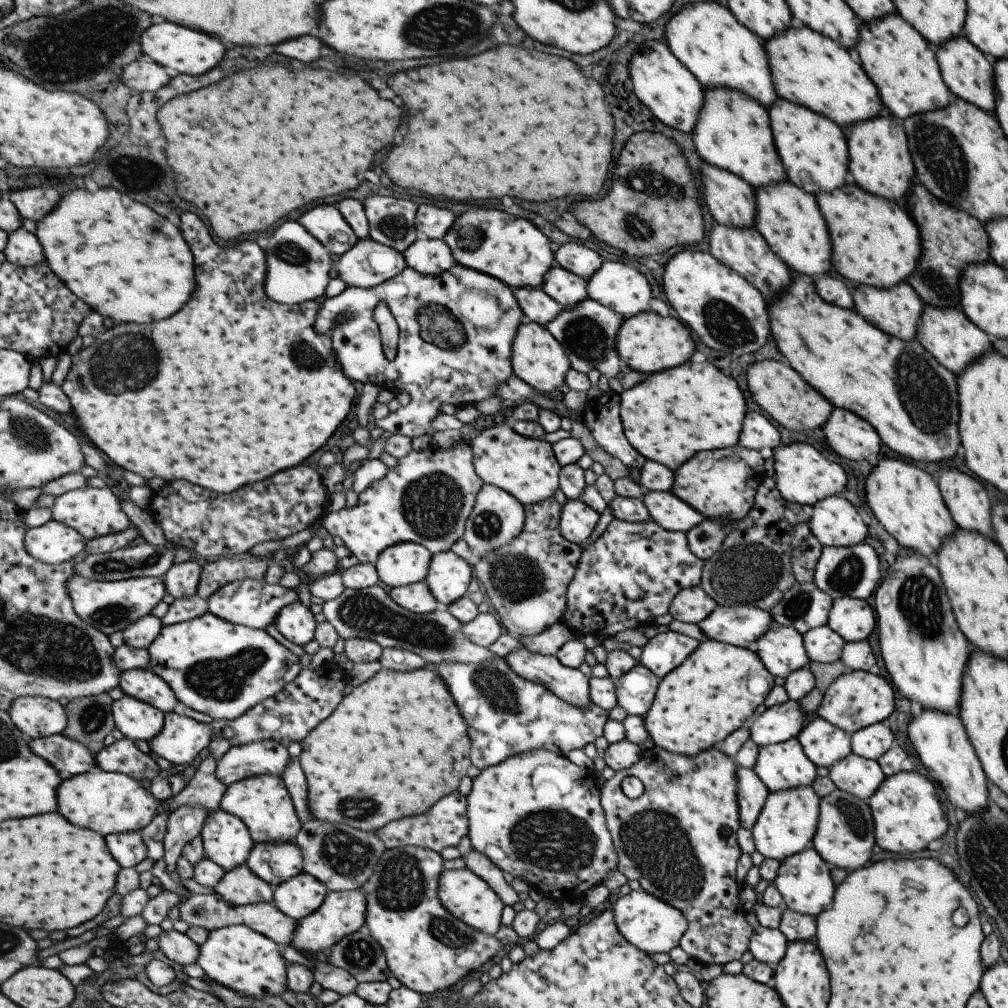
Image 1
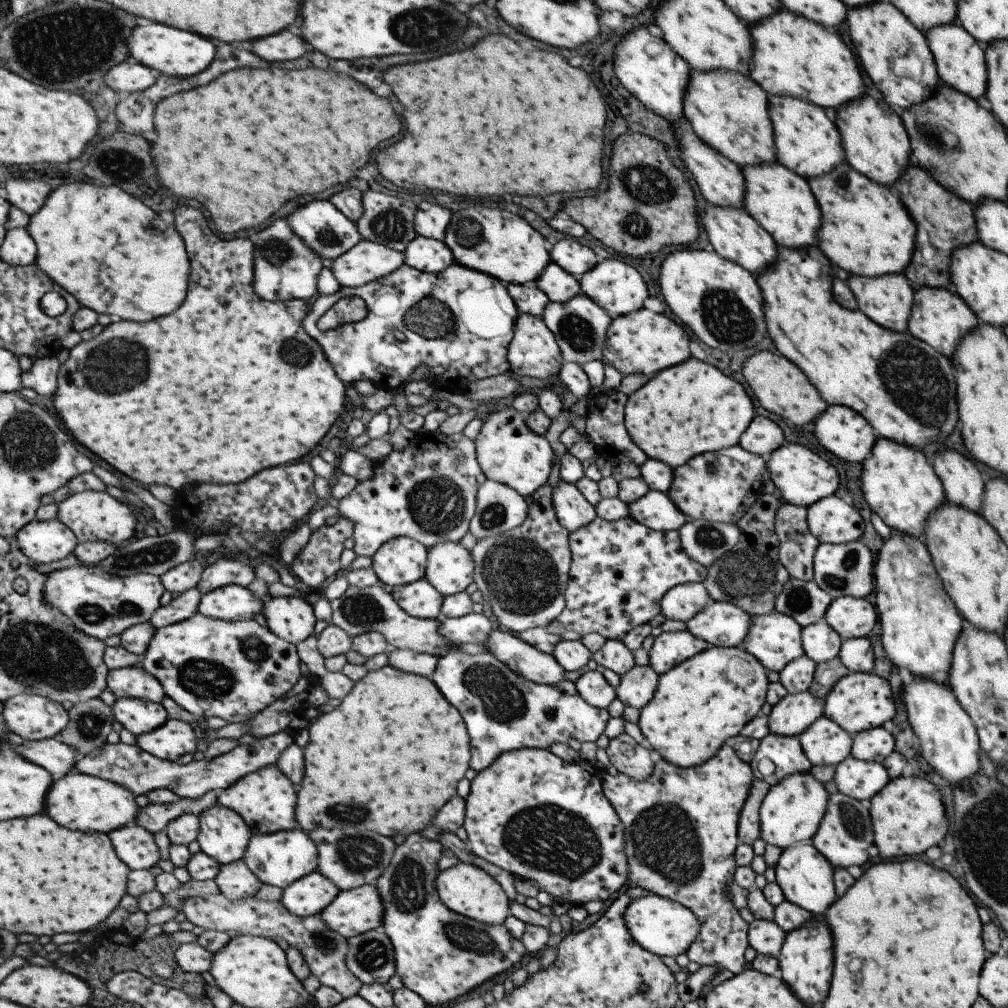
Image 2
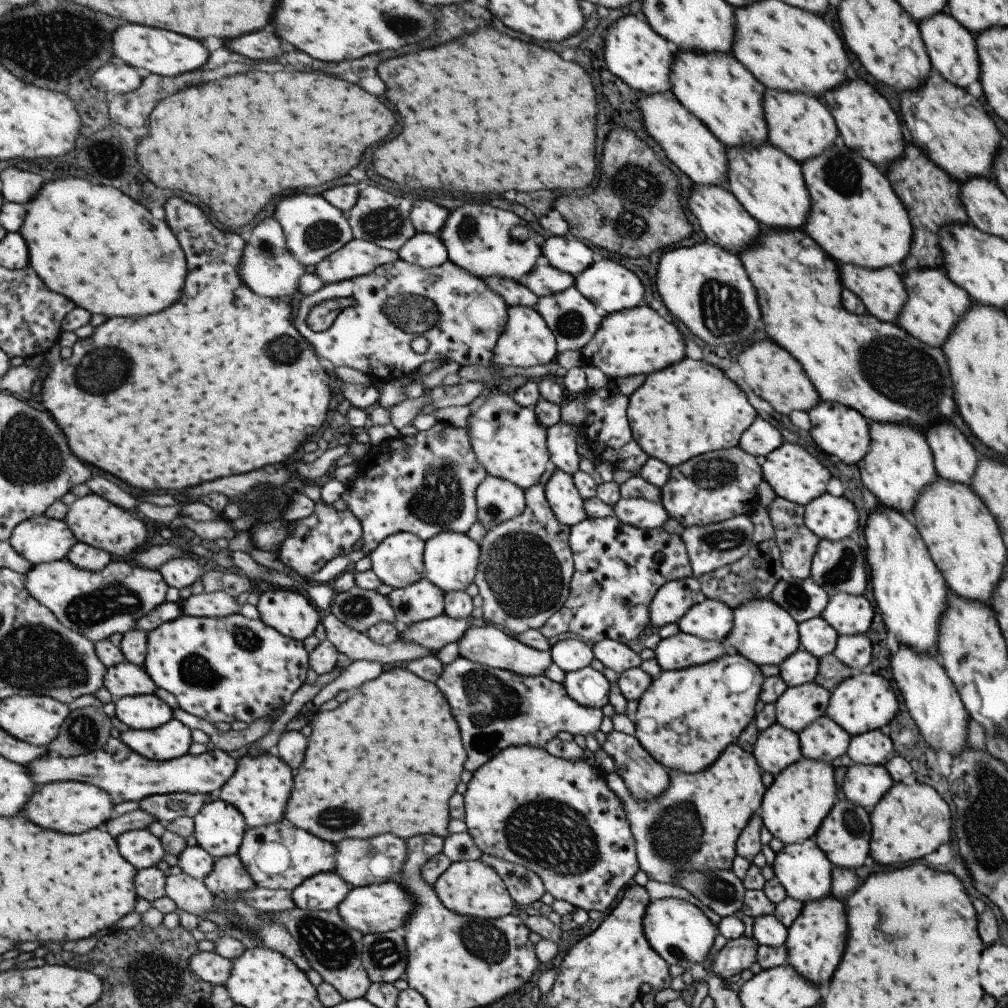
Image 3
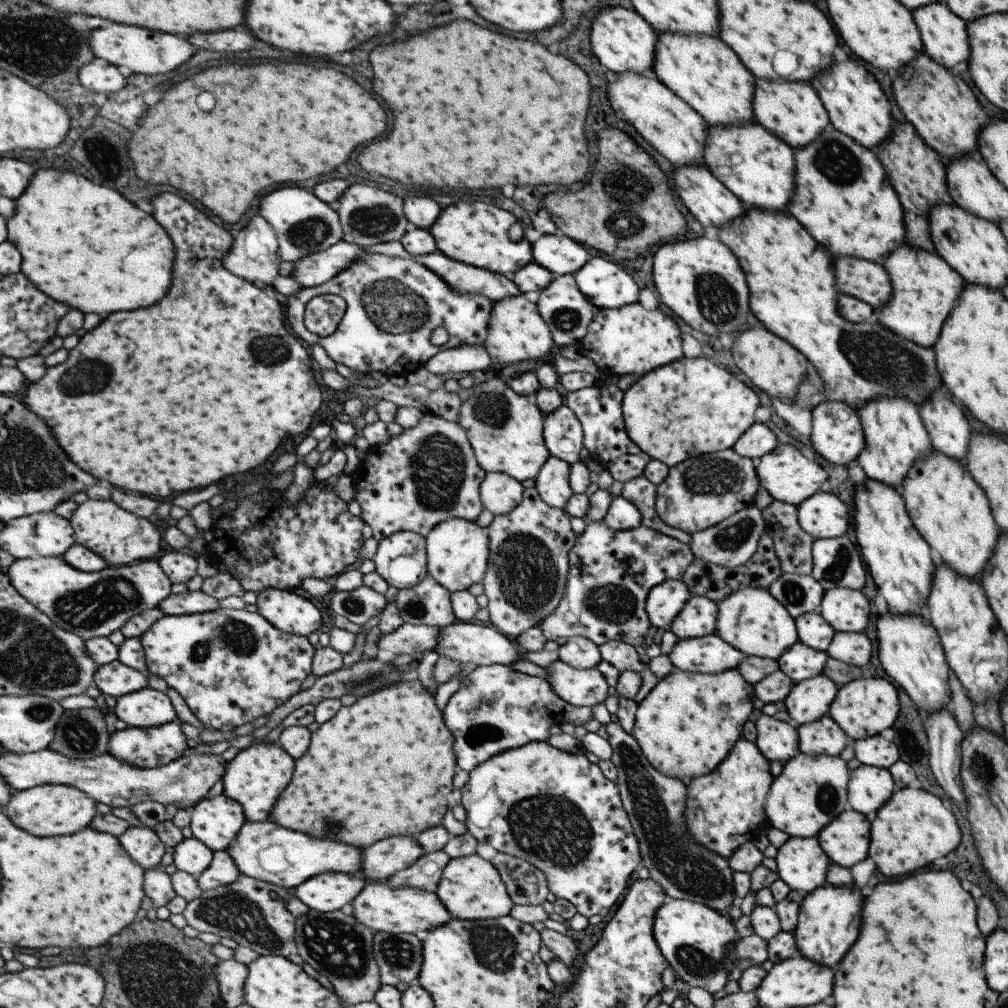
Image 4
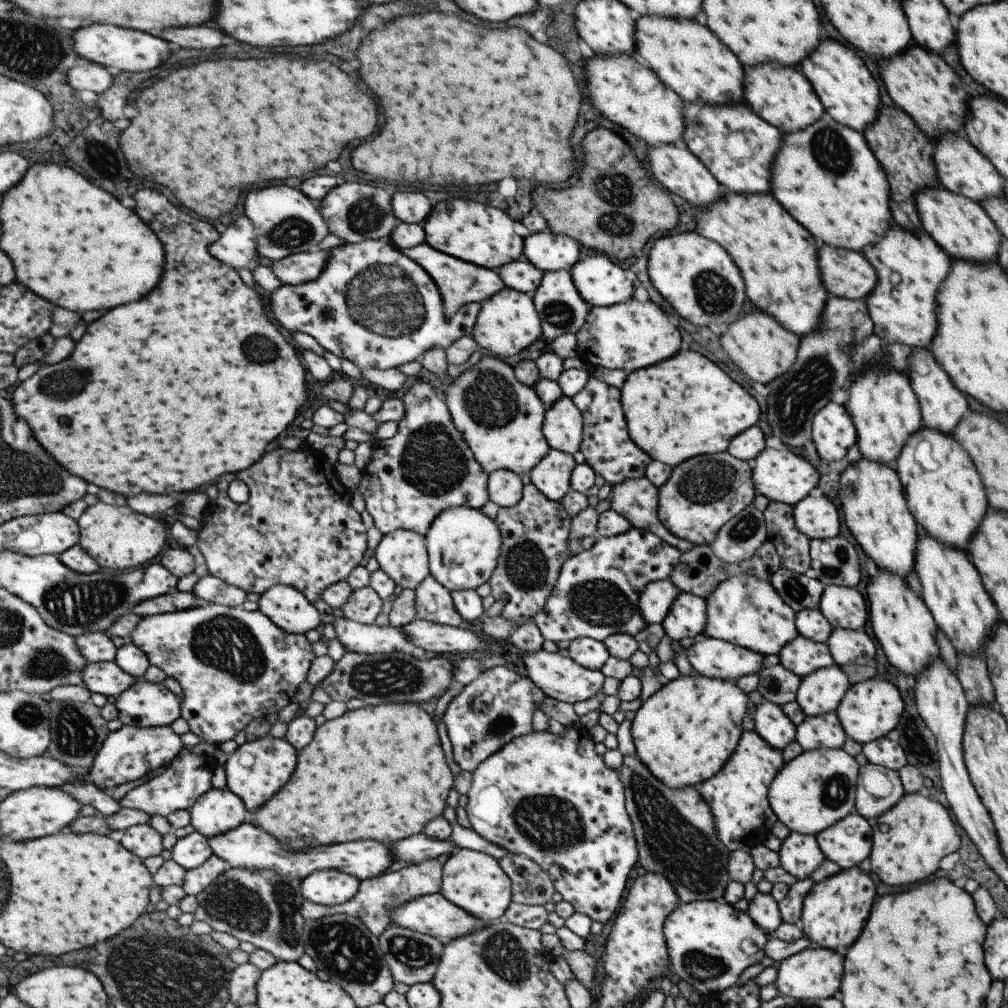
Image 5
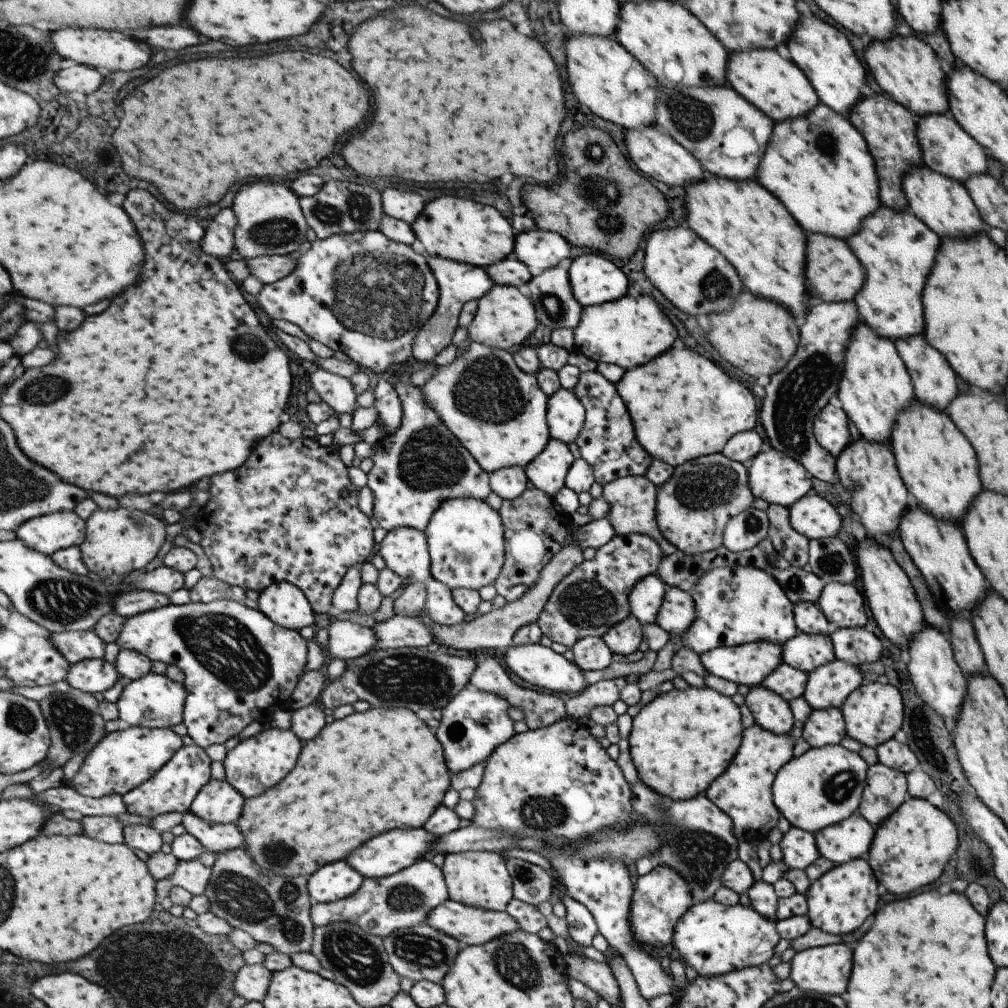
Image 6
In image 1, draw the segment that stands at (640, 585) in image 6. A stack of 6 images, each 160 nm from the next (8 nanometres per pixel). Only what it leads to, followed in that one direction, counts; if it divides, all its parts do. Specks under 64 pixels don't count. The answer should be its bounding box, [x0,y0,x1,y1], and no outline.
[668,586,717,624]

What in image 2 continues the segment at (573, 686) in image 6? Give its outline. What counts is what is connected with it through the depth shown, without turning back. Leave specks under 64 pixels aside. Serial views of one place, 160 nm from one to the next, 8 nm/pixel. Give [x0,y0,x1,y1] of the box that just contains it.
[572,670,616,709]

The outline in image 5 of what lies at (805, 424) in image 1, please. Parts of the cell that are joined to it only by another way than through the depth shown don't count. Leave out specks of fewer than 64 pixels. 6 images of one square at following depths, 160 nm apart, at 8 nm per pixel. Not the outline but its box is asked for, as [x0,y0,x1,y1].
[718,312,799,385]

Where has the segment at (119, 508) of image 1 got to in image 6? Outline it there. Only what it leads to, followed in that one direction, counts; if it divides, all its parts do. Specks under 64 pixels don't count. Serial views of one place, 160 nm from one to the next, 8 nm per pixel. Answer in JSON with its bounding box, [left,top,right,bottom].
[80,506,167,581]

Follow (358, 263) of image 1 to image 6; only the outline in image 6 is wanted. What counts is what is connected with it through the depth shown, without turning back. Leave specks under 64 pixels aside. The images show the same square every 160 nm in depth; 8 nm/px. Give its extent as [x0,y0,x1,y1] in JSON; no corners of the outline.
[245,255,298,285]

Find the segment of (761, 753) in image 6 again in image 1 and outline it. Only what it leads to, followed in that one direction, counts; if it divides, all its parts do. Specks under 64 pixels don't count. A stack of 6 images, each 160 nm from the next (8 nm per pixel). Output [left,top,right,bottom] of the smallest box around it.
[599,746,752,967]

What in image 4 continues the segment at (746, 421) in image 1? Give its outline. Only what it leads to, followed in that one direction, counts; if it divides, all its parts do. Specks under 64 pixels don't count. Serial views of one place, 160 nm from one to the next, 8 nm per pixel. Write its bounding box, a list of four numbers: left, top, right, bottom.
[732,423,777,458]

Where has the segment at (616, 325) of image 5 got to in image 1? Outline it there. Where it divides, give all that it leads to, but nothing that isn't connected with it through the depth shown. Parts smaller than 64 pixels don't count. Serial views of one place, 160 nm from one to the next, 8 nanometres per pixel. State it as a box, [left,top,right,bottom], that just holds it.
[615,311,694,375]

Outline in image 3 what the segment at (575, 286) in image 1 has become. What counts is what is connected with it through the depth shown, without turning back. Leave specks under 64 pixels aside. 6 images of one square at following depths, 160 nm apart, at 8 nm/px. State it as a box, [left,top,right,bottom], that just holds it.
[519,264,574,296]

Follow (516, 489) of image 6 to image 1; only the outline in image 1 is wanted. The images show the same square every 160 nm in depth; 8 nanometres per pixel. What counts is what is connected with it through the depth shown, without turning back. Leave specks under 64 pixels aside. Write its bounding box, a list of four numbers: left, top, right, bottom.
[462,483,524,559]

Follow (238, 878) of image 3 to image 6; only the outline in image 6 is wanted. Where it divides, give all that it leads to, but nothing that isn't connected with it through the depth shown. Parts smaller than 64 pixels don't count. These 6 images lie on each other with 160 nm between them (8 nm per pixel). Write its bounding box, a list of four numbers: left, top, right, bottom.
[157,850,216,903]

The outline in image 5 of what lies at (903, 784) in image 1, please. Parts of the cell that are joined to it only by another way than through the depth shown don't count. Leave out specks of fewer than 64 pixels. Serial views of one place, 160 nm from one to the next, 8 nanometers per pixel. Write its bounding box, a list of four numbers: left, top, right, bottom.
[870,793,960,886]

